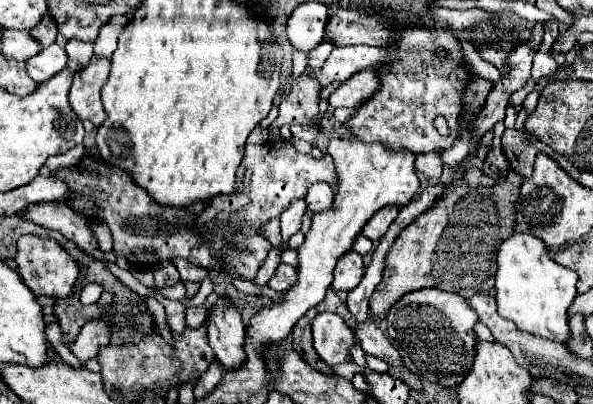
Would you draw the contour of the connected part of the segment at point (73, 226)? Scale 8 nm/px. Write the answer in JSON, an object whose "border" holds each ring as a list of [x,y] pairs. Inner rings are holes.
{"border":[[[42,202],[42,204],[32,204],[28,208],[28,214],[22,214],[24,218],[28,218],[30,222],[36,222],[48,230],[58,230],[62,232],[68,240],[72,240],[76,246],[80,246],[80,250],[84,250],[88,256],[108,264],[114,262],[116,256],[114,252],[104,254],[98,248],[98,242],[88,226],[88,222],[72,212],[68,206],[64,206],[64,202]]]}

